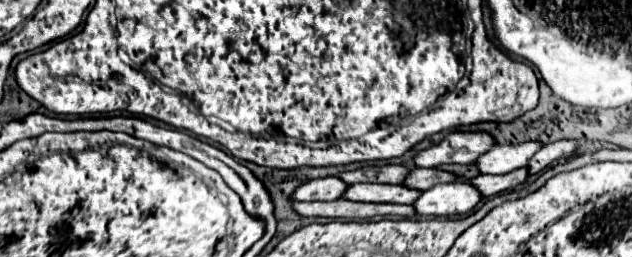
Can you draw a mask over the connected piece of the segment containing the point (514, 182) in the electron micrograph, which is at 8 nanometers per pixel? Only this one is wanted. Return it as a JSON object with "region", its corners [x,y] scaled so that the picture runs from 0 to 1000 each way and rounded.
{"region":[[[820,654],[820,661],[813,661],[813,669],[807,669],[807,677],[794,677],[794,685],[766,685],[766,677],[759,677],[759,685],[747,693],[744,716],[747,716],[766,770],[772,770],[772,763],[785,763],[785,755],[794,755],[794,747],[801,747],[801,739],[816,732],[816,724],[826,716],[832,693],[835,693],[835,661],[832,661],[832,654]]]}

